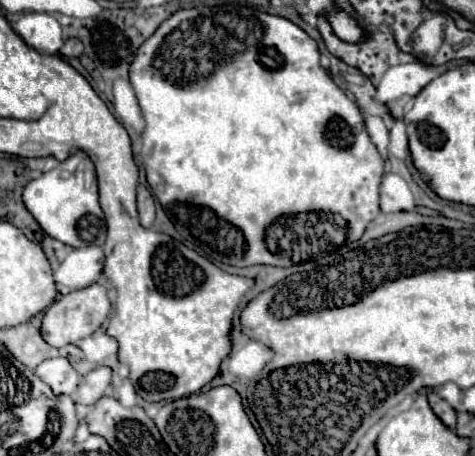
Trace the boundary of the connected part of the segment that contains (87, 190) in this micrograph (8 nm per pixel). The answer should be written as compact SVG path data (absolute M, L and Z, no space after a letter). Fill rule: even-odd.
M84 152L70 156L62 166L28 182L24 188L24 204L46 234L68 246L102 246L106 240L106 220L98 202L96 170L94 162ZM70 160L74 160L74 164L70 164Z

